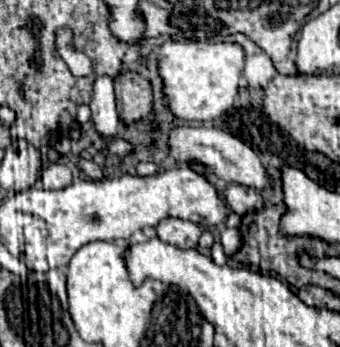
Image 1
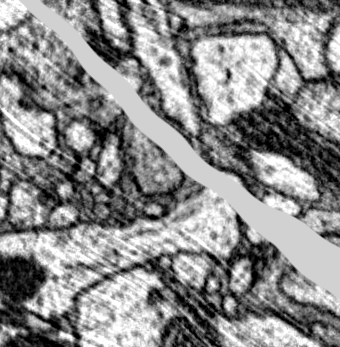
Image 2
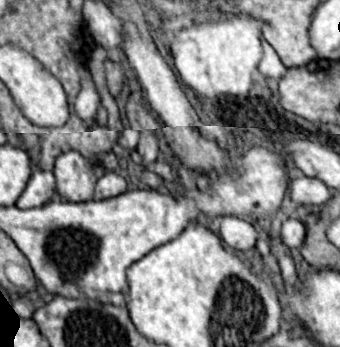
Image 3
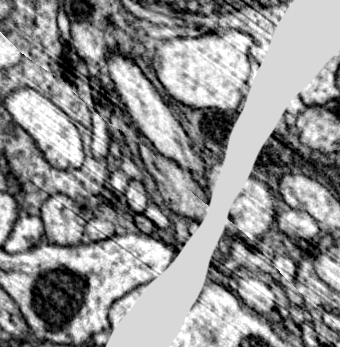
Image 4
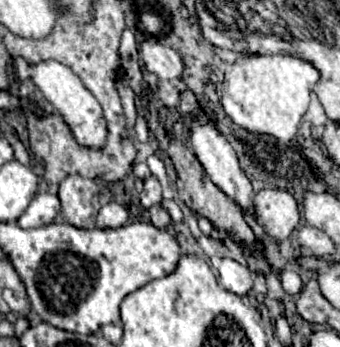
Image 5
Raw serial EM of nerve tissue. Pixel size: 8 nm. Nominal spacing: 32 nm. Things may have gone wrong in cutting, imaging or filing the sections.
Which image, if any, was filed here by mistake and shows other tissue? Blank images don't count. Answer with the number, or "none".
none

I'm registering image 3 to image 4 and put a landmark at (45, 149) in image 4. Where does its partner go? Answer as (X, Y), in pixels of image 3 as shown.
(27, 104)

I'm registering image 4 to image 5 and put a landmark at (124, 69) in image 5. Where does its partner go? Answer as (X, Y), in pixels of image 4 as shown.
(64, 58)

